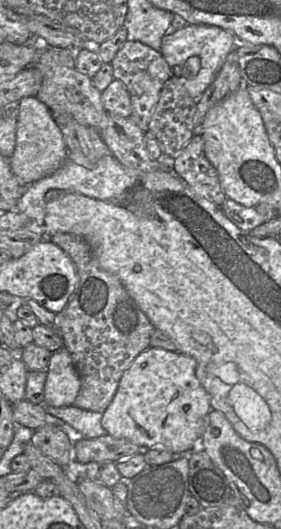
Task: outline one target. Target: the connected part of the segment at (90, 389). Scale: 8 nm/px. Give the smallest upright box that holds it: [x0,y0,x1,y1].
[49,233,155,413]

